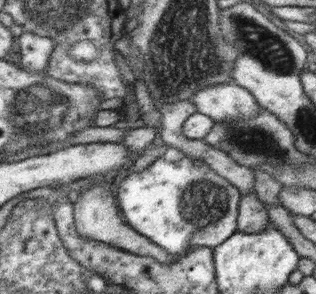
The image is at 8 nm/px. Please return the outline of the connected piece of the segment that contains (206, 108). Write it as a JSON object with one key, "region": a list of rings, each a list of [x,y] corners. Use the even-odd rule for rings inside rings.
{"region":[[[234,82],[205,87],[196,92],[190,102],[197,113],[210,117],[214,123],[248,120],[258,114],[259,107],[253,94]]]}

